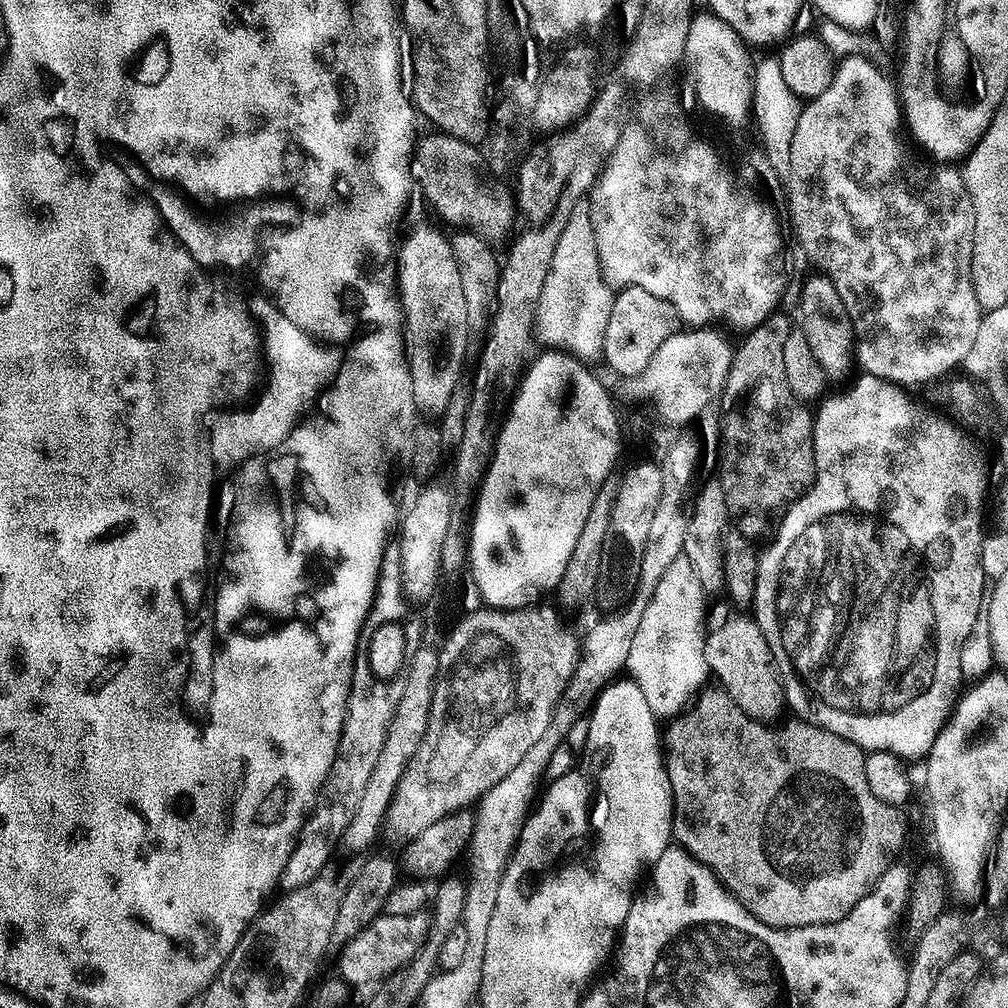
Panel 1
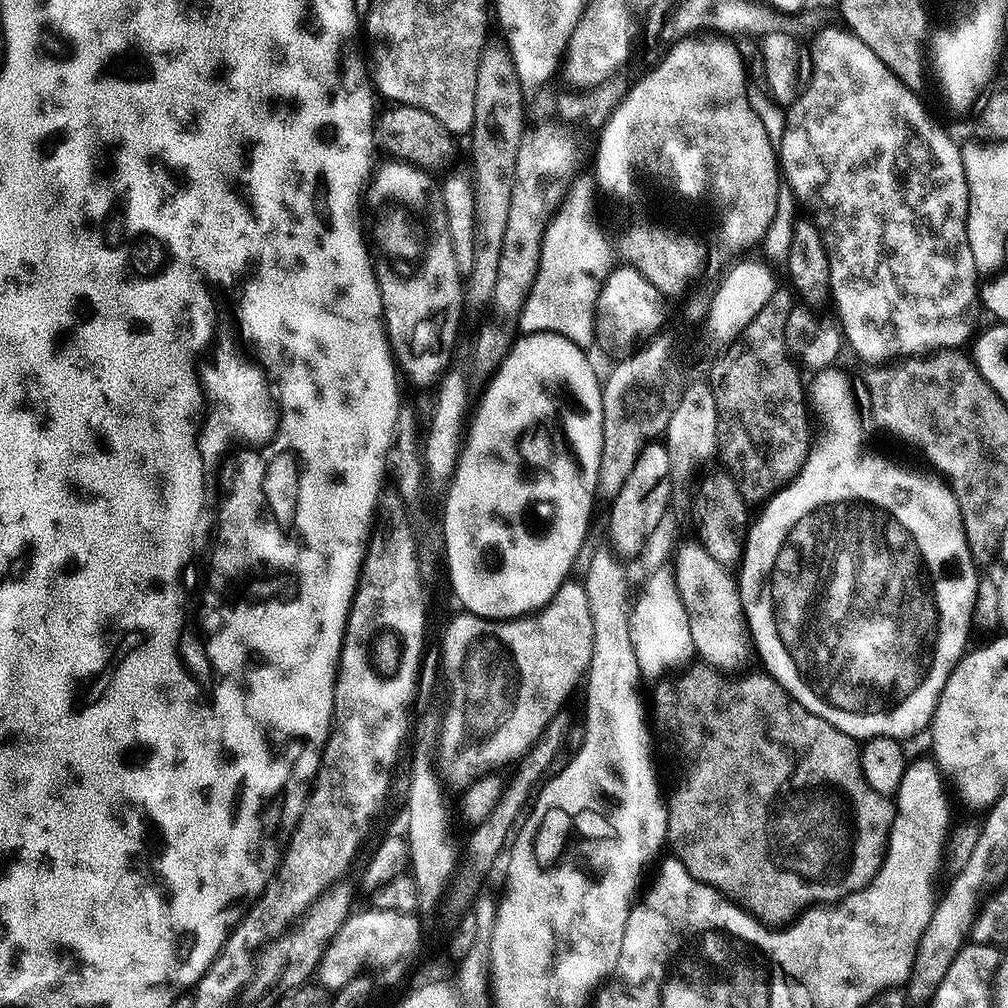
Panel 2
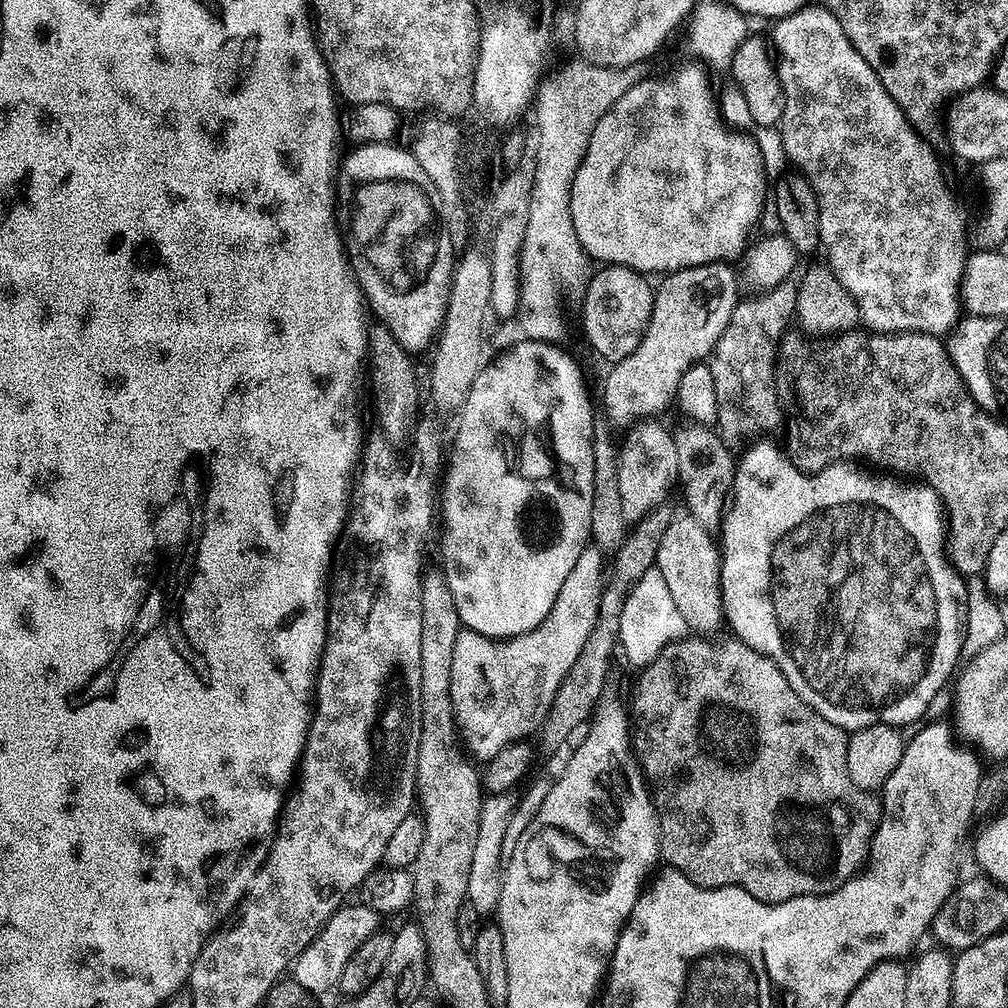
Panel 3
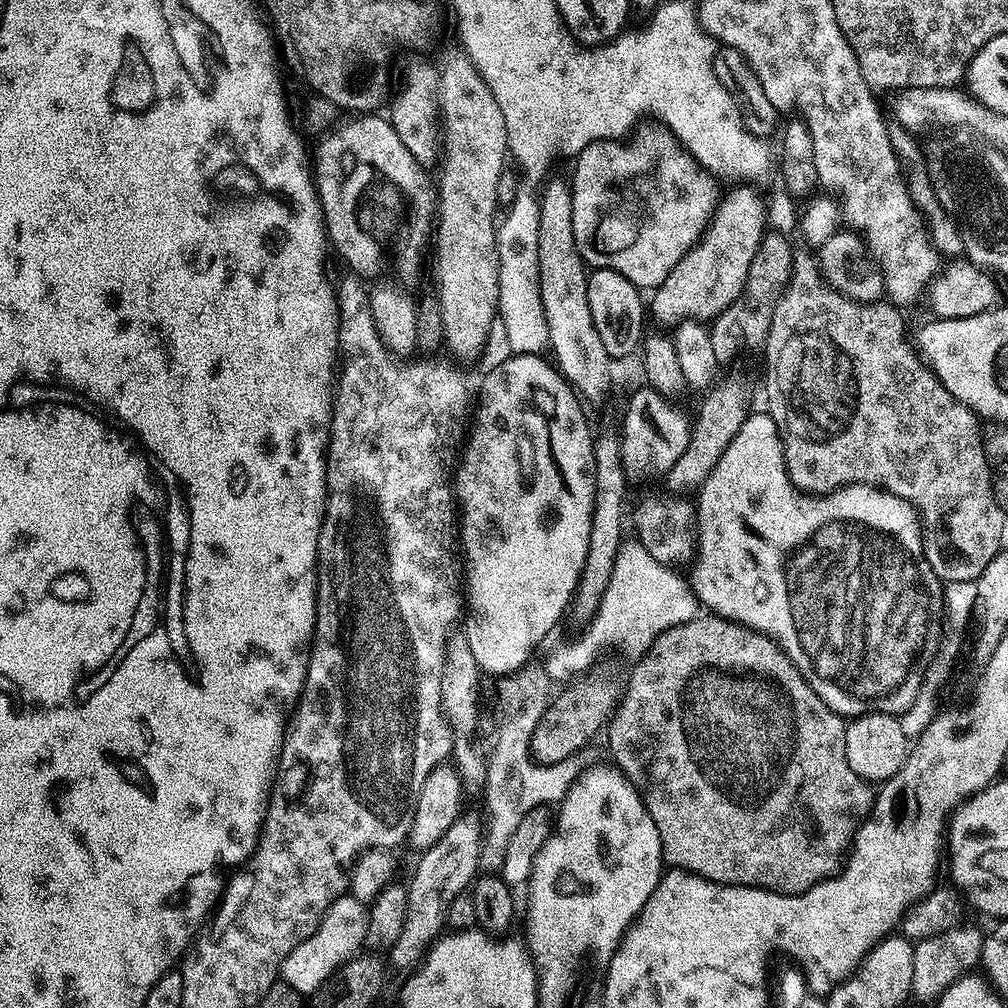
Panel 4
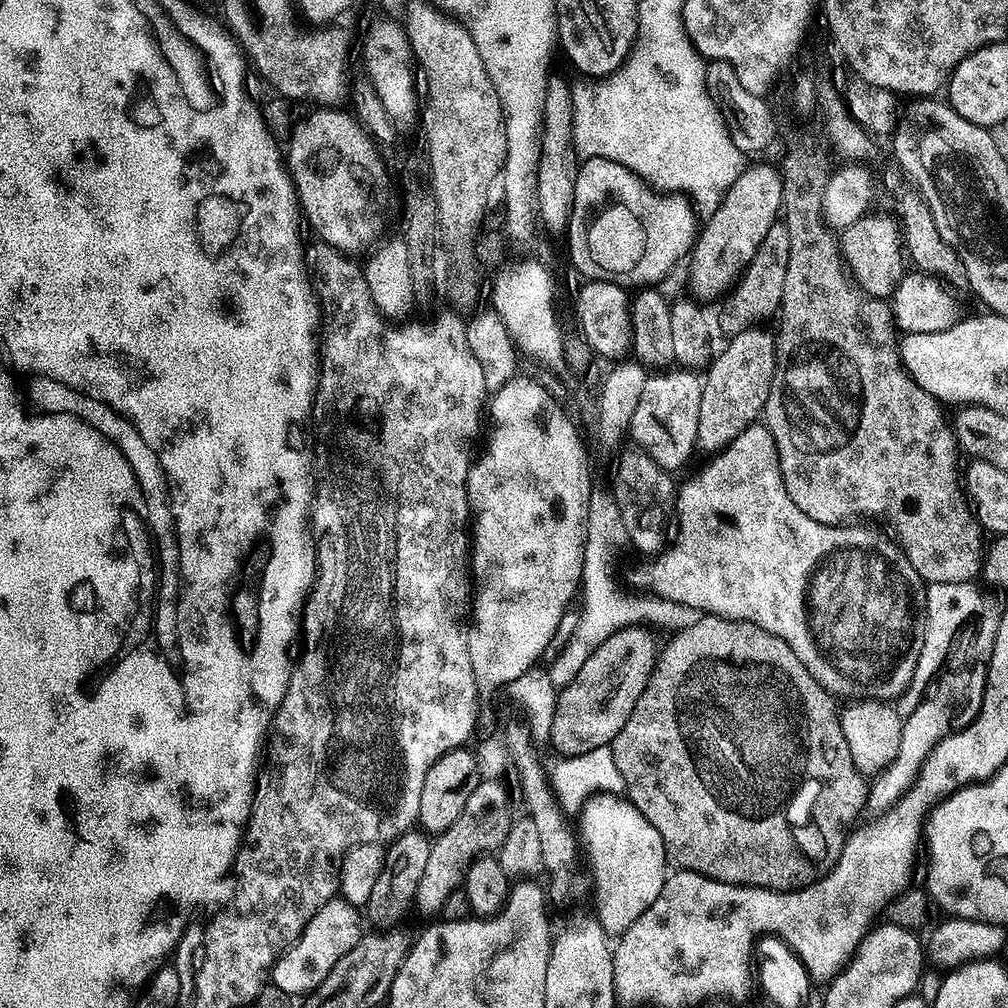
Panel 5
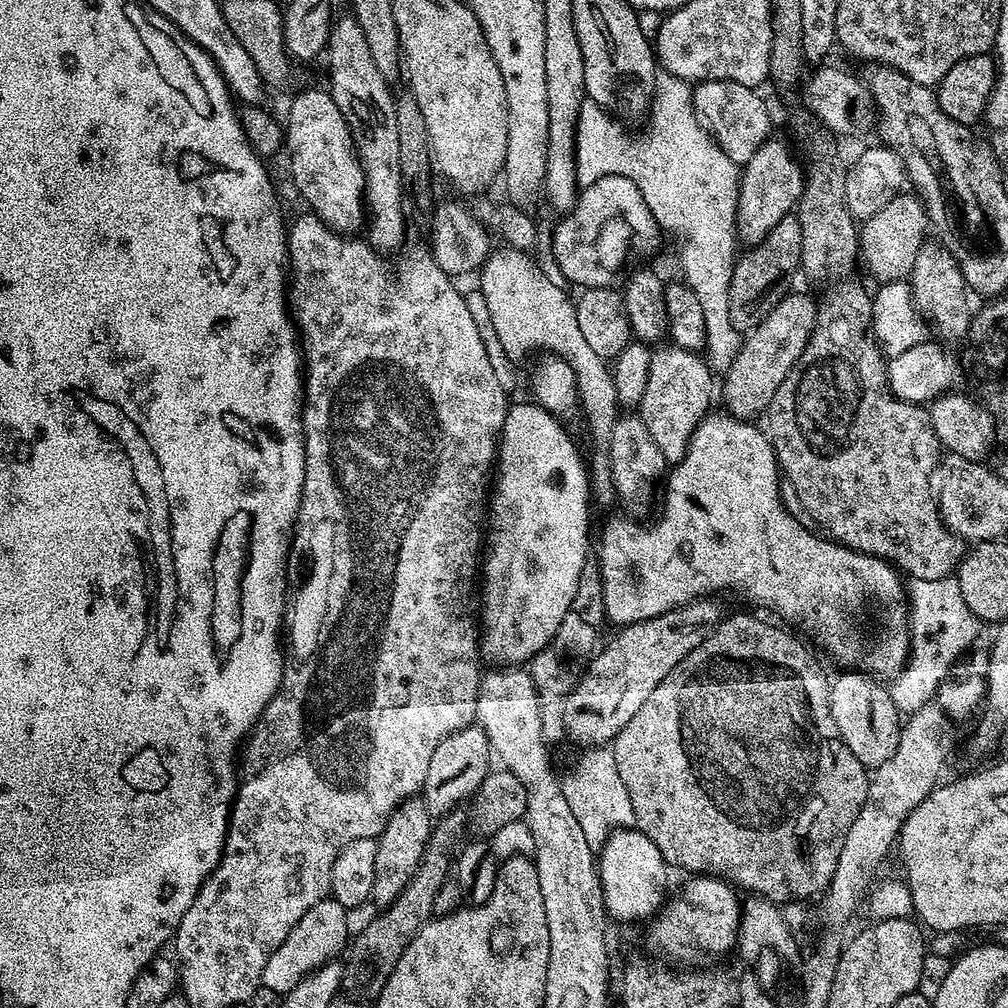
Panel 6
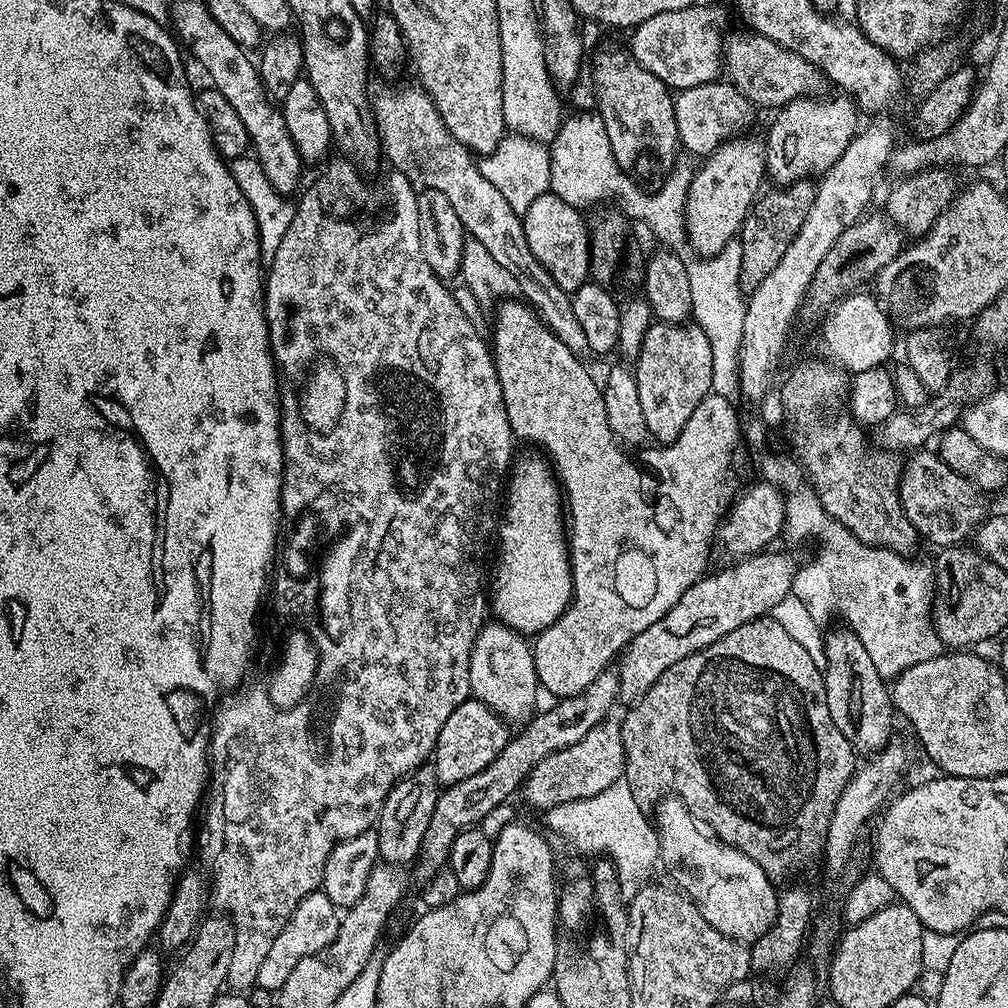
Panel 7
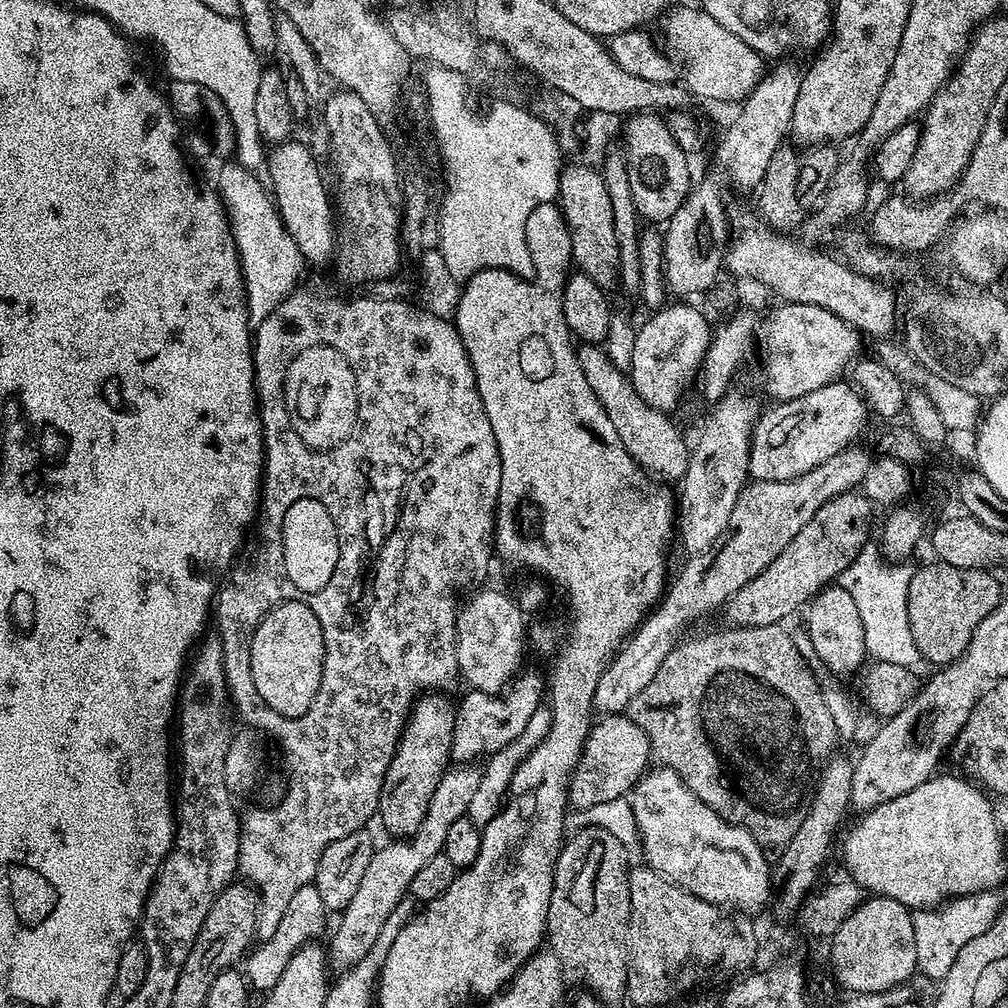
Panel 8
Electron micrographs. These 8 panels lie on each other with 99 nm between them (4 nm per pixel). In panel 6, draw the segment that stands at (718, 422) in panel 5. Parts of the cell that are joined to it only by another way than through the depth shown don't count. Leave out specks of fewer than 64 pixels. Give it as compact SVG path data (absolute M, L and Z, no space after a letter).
M792 292L773 303L770 311L764 313L763 320L741 339L734 362L723 373L724 404L737 420L751 421L765 411L768 403L774 398L778 386L782 386L782 378L794 366L794 362L802 354L808 336L812 333L812 325L816 323L817 301L811 300L804 292Z

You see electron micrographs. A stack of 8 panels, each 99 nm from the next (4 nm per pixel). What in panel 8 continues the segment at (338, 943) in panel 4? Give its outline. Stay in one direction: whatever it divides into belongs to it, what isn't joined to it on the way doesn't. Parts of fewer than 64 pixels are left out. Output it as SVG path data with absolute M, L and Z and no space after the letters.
M315 883L302 886L294 898L290 898L290 903L286 905L286 914L282 914L282 922L278 922L271 938L259 941L247 953L246 961L248 965L242 968L242 971L251 987L260 991L260 994L271 992L272 987L282 978L282 970L290 966L290 958L298 954L302 946L313 943L317 939L316 935L324 928L324 923L330 919L328 908L322 902L322 894L318 894Z

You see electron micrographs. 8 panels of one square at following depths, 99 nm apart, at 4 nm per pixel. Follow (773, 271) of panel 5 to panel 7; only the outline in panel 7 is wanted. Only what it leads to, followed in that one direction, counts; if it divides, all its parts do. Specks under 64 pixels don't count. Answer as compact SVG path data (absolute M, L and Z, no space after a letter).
M811 179L799 180L793 184L777 187L772 191L776 192L765 191L752 205L752 210L744 219L744 224L738 233L738 251L742 254L740 287L744 290L758 287L762 278L766 278L766 274L770 274L770 270L778 266L782 254L786 254L794 234L798 234L814 202L816 184Z

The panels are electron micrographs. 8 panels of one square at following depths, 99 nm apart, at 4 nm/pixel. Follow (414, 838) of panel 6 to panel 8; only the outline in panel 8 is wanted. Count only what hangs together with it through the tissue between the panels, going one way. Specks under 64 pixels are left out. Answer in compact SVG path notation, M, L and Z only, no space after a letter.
M424 694L415 701L412 715L400 736L394 758L386 770L386 778L380 791L380 806L378 820L384 823L384 828L392 838L407 838L416 833L422 826L422 818L426 818L426 810L430 806L430 798L434 798L434 790L443 778L452 760L452 739L456 722L456 708L447 700L444 694Z

